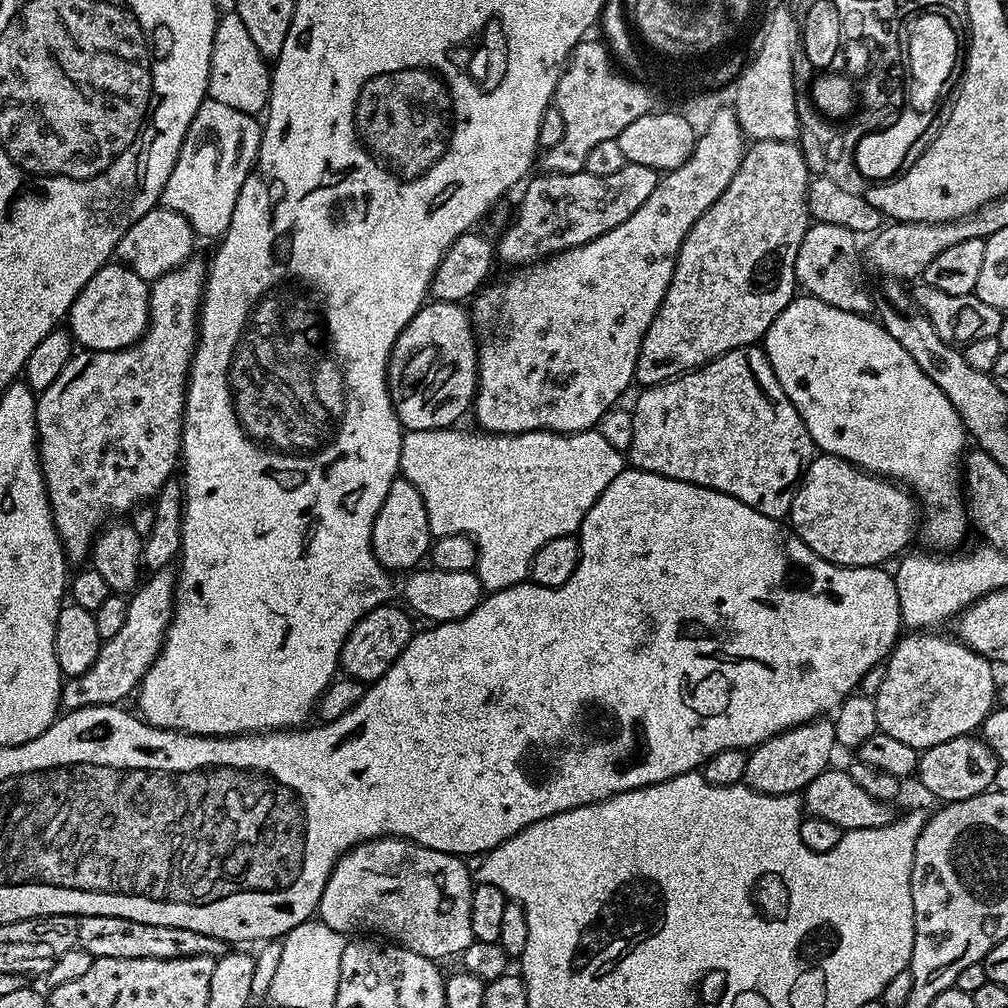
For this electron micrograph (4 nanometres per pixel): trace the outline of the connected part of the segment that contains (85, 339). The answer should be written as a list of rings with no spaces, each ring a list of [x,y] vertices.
[[[109,262],[104,265],[86,286],[74,298],[72,309],[69,310],[66,317],[66,328],[71,333],[73,341],[81,349],[91,350],[93,352],[117,352],[119,348],[129,348],[132,344],[143,336],[148,328],[148,293],[150,291],[149,281],[144,280],[134,270],[125,268],[119,262]]]

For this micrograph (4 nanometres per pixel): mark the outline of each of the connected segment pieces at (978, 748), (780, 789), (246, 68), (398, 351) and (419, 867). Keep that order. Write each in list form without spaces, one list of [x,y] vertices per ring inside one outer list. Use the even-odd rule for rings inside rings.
[[[976,734],[950,738],[950,742],[938,742],[938,746],[930,746],[919,753],[915,779],[920,779],[920,784],[932,796],[937,796],[940,802],[951,802],[954,800],[965,800],[974,798],[978,794],[989,791],[994,785],[994,774],[998,770],[1000,761],[990,750],[990,746],[983,738]]]
[[[821,718],[808,724],[799,724],[777,736],[770,737],[748,752],[743,783],[762,794],[792,796],[803,793],[807,784],[814,782],[833,763],[832,751],[837,751],[836,735],[832,720]]]
[[[228,10],[225,16],[223,13],[216,21],[208,96],[226,106],[234,106],[246,114],[259,117],[267,109],[271,89],[272,73],[269,61],[265,60],[258,46],[254,46],[242,18],[238,18],[235,10]]]
[[[436,300],[435,302],[425,303],[424,307],[410,318],[410,322],[398,334],[398,338],[392,347],[392,353],[388,359],[388,393],[392,399],[392,405],[396,411],[396,416],[400,420],[400,427],[409,431],[417,432],[418,430],[434,430],[435,428],[450,428],[461,423],[460,419],[464,415],[469,415],[476,398],[476,382],[479,380],[478,362],[476,361],[476,350],[478,347],[478,337],[474,331],[472,317],[469,309],[463,303],[447,304],[445,300]]]
[[[381,836],[378,840],[366,840],[363,844],[357,844],[349,852],[344,853],[339,862],[334,866],[334,870],[326,882],[326,890],[322,890],[322,898],[320,899],[318,909],[319,919],[326,926],[330,926],[331,929],[345,934],[379,934],[381,937],[399,944],[402,948],[414,950],[414,954],[422,954],[426,958],[437,962],[444,962],[447,956],[459,957],[473,942],[472,923],[470,922],[470,902],[472,901],[474,876],[470,868],[467,868],[464,864],[467,863],[459,856],[452,856],[449,852],[439,852],[438,850],[423,848],[422,845],[414,844],[411,840],[402,840],[399,836]]]

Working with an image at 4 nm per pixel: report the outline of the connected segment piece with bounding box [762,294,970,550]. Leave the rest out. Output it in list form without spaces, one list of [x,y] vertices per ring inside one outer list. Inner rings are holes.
[[[800,294],[788,303],[786,310],[782,310],[782,314],[778,314],[778,318],[774,318],[770,330],[766,330],[762,347],[765,354],[768,355],[770,366],[778,378],[786,398],[790,398],[794,410],[798,410],[813,445],[821,453],[837,456],[846,462],[855,464],[857,468],[862,468],[866,472],[873,472],[876,476],[883,476],[893,482],[899,482],[911,489],[915,499],[923,507],[925,504],[929,508],[928,521],[924,524],[924,540],[932,547],[929,549],[948,550],[944,548],[952,548],[955,544],[963,542],[968,528],[970,532],[966,500],[962,495],[962,461],[966,455],[964,423],[958,414],[958,410],[954,410],[950,398],[946,398],[946,394],[942,390],[938,390],[938,386],[934,386],[934,382],[930,382],[930,378],[920,369],[918,362],[914,362],[914,358],[910,358],[910,354],[906,354],[906,350],[902,350],[902,346],[898,342],[894,342],[894,338],[890,338],[890,334],[880,323],[868,316],[859,316],[853,312],[838,310],[838,306],[826,306],[826,302],[822,302],[813,296]]]

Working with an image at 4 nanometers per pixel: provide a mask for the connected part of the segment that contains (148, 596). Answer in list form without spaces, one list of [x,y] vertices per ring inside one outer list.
[[[171,567],[157,568],[149,576],[152,577],[149,580],[147,577],[127,597],[126,622],[122,622],[122,627],[118,629],[118,634],[114,634],[114,638],[101,643],[98,658],[94,658],[94,666],[90,666],[90,670],[86,670],[86,674],[73,676],[63,681],[60,689],[60,703],[65,709],[89,708],[103,704],[119,705],[131,692],[133,695],[139,689],[144,675],[150,670],[150,666],[158,658],[160,647],[164,645],[164,635],[168,633],[168,623],[172,621],[172,605],[176,602],[177,573]]]

